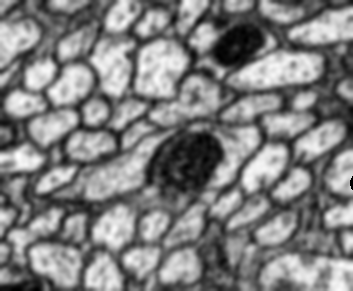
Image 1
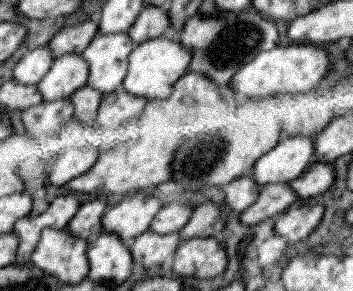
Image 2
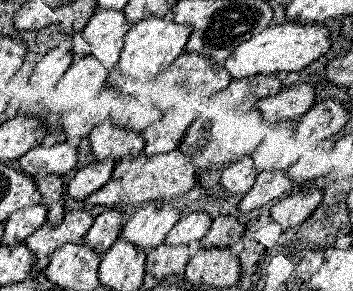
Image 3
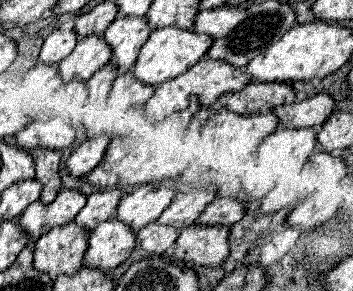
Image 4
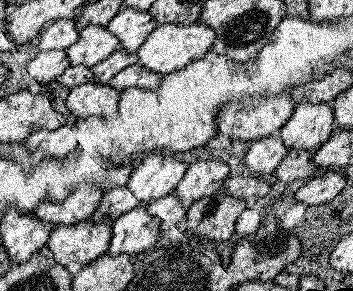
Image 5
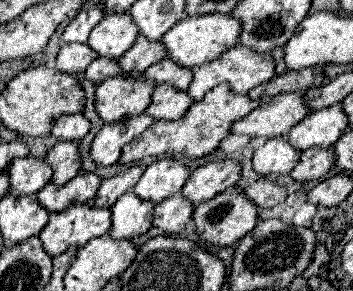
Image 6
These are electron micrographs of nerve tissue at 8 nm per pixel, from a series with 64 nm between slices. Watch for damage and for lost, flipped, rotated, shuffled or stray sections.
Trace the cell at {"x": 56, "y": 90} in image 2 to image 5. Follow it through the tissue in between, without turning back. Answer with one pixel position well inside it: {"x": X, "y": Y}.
{"x": 96, "y": 44}

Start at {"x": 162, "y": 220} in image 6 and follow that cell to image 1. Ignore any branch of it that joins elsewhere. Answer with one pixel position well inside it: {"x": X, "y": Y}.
{"x": 137, "y": 262}

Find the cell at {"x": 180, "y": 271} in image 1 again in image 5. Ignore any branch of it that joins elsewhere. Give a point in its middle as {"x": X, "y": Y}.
{"x": 214, "y": 218}

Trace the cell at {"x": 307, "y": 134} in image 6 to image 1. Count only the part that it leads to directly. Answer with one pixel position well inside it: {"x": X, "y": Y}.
{"x": 269, "y": 165}

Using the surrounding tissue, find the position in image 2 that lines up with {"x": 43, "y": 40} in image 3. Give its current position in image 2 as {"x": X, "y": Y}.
{"x": 32, "y": 32}

